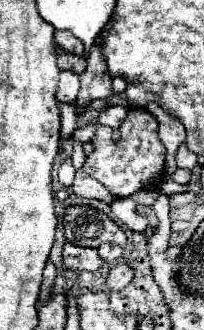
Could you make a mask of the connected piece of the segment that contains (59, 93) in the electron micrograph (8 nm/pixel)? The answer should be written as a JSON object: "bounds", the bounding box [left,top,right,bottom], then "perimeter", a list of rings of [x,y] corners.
{"bounds":[55,71,79,103],"perimeter":[[[61,71],[57,91],[55,91],[57,101],[59,103],[73,103],[77,93],[79,93],[79,75],[69,73],[69,71]]]}

